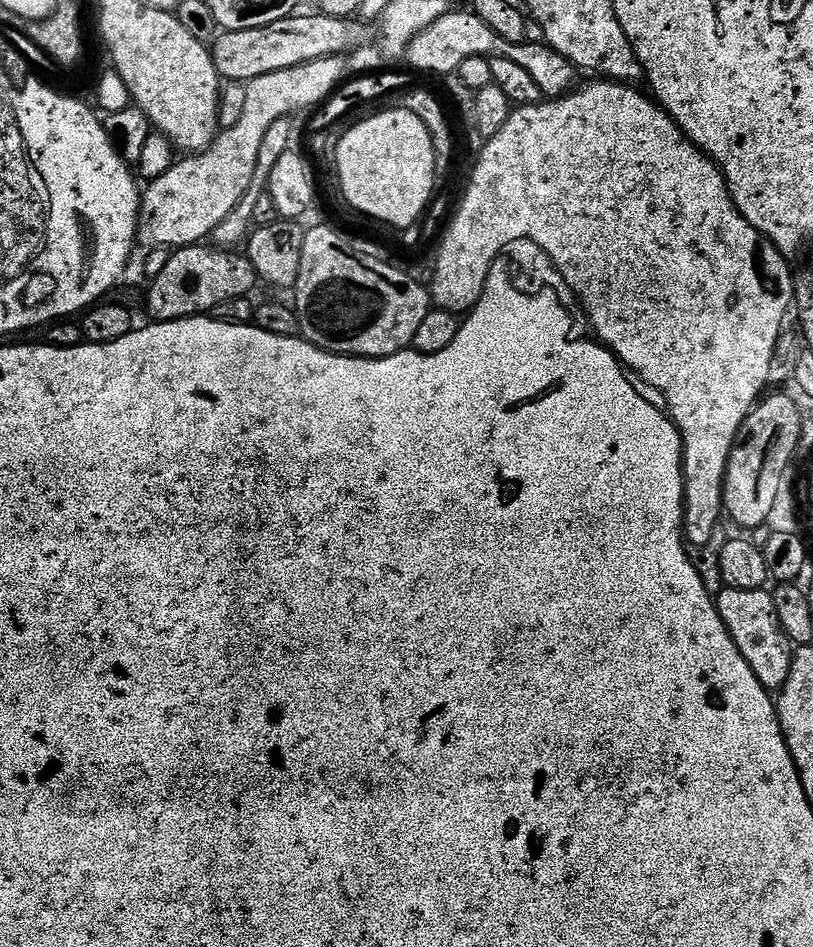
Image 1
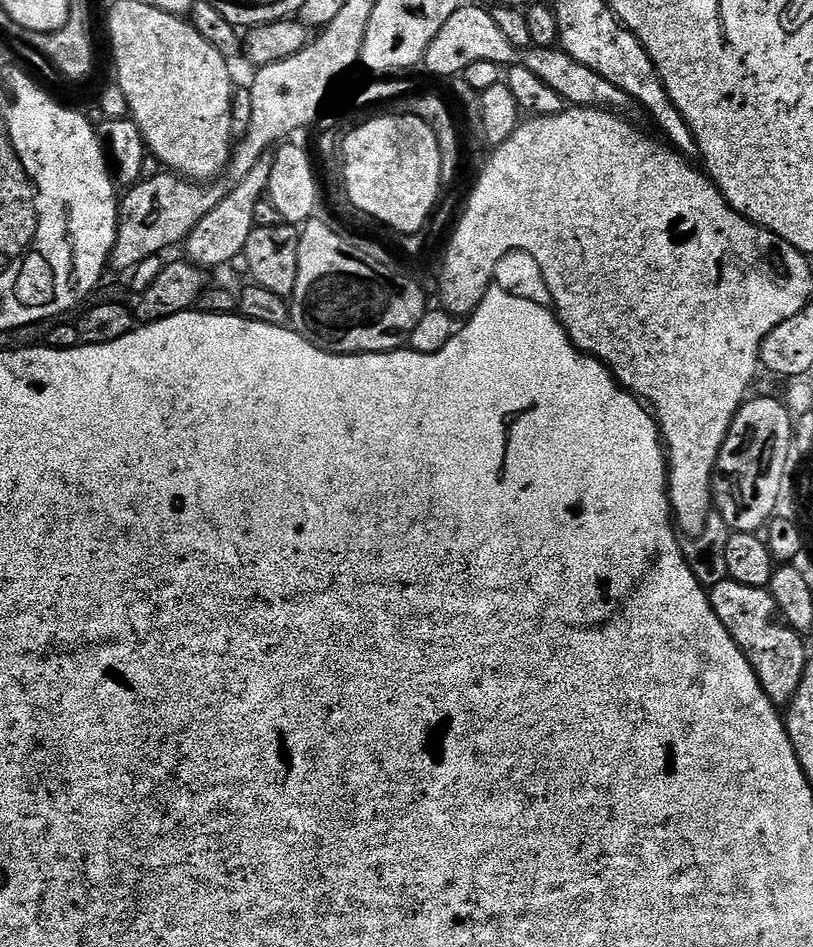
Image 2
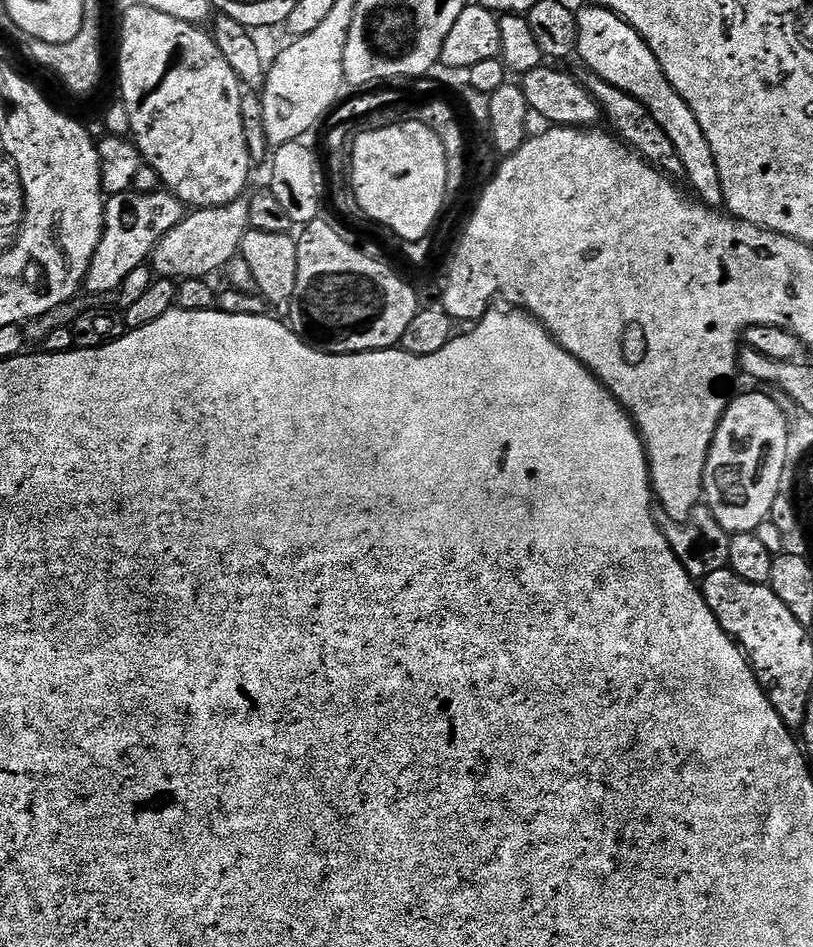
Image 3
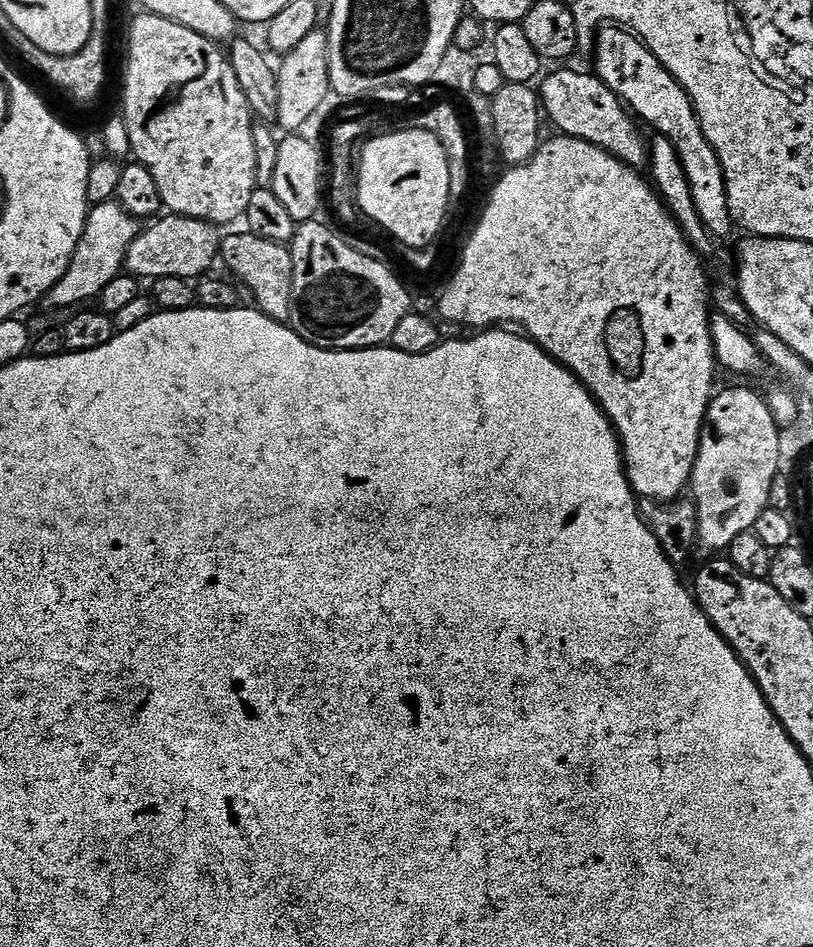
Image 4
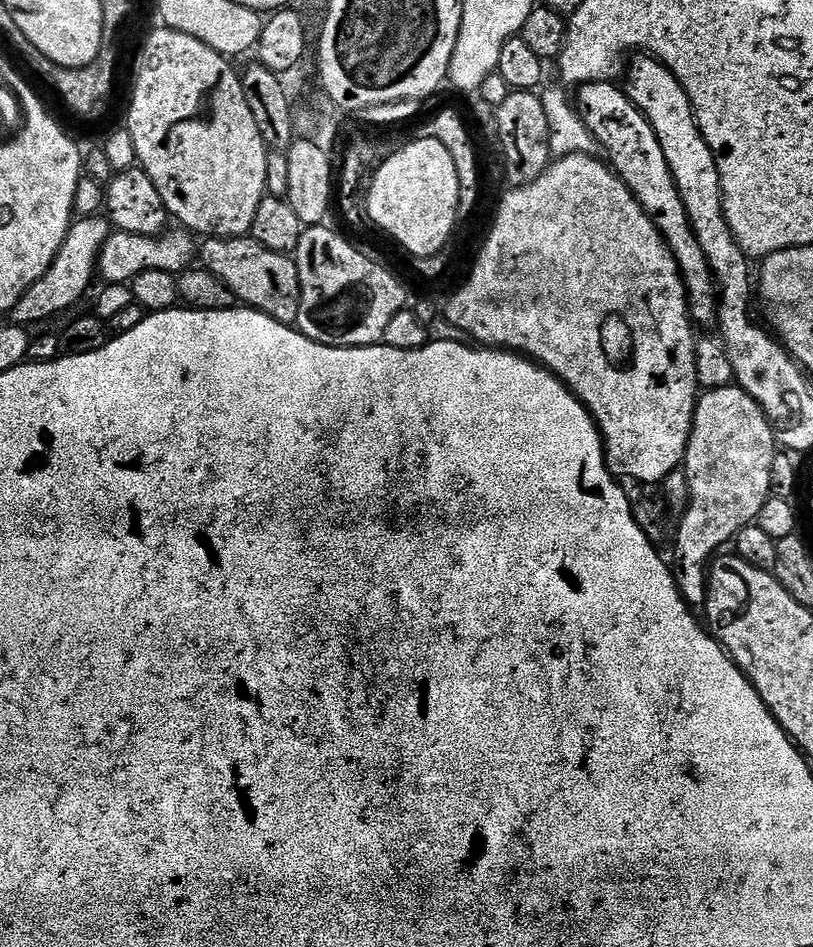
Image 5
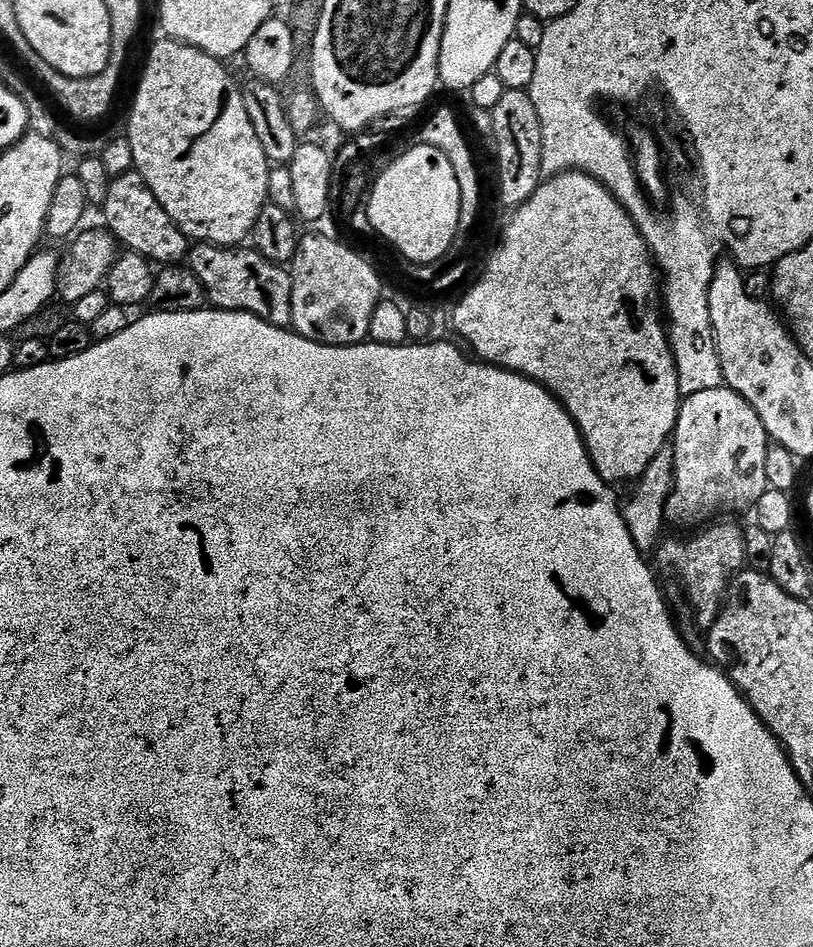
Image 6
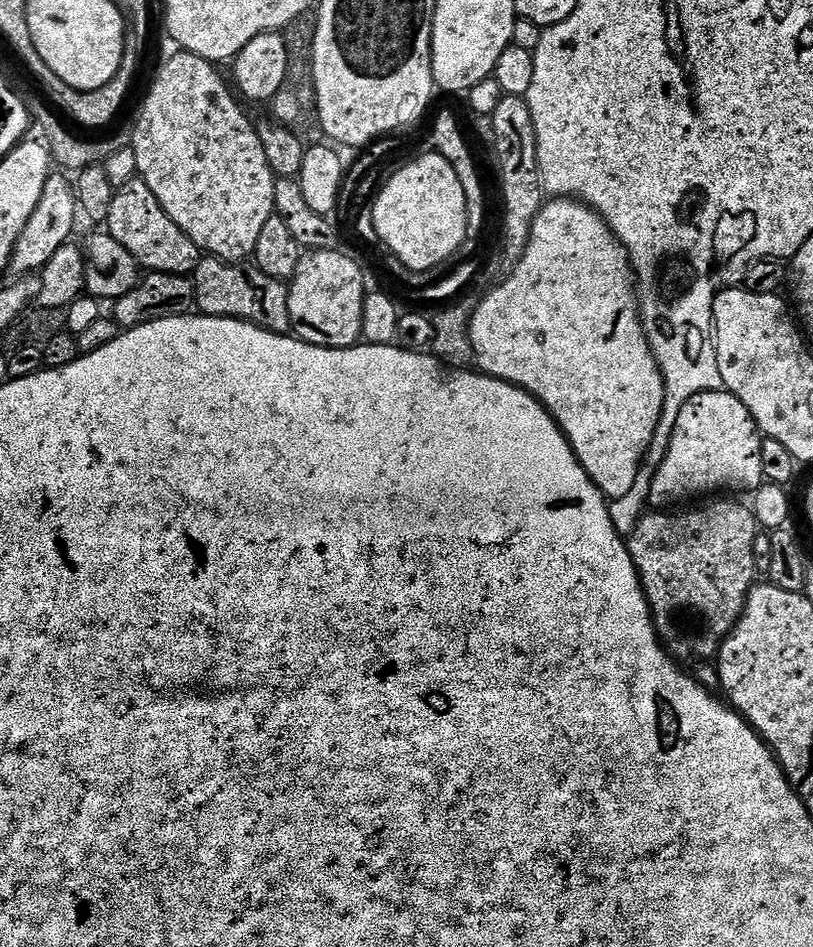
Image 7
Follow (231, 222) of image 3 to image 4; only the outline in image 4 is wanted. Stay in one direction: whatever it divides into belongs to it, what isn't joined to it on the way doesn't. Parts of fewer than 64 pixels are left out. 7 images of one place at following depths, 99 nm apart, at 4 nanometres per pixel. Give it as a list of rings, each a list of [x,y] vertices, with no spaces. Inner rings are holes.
[[[176,213],[159,217],[149,229],[148,227],[136,236],[127,250],[125,269],[140,278],[150,278],[155,282],[162,277],[178,277],[191,281],[199,279],[207,272],[220,253],[221,233],[207,220],[192,219]]]

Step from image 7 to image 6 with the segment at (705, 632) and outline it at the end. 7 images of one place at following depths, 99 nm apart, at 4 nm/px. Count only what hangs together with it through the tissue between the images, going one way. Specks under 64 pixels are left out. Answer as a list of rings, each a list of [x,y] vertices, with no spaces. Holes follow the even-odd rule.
[[[728,522],[713,523],[711,526],[692,534],[697,534],[697,536],[692,536],[689,540],[666,541],[667,539],[665,539],[654,552],[654,557],[656,556],[657,560],[655,563],[657,565],[660,563],[666,571],[673,572],[680,579],[680,584],[684,587],[685,594],[688,595],[688,604],[696,611],[696,620],[704,630],[712,627],[716,616],[724,607],[728,585],[732,583],[736,573],[741,571],[746,564],[744,528],[741,525],[724,523]]]

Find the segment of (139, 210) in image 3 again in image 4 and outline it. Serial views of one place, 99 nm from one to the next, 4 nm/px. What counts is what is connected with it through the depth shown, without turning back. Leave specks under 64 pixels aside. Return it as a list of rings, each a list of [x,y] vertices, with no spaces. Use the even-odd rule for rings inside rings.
[[[118,202],[95,205],[88,213],[88,221],[74,250],[74,258],[66,274],[62,274],[60,281],[48,291],[47,303],[52,303],[56,308],[75,309],[77,306],[87,305],[84,303],[94,299],[99,292],[106,291],[125,267],[127,250],[142,231],[140,224],[141,221],[131,216]]]

